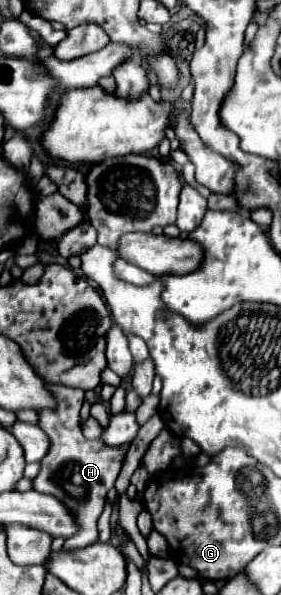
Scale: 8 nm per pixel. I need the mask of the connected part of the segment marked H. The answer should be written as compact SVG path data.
M47 386L51 394L57 400L57 406L53 410L39 410L39 428L49 436L51 448L49 454L41 460L41 472L33 480L33 486L37 492L51 492L57 496L77 518L81 530L67 538L65 550L73 548L85 548L93 542L97 542L97 518L103 512L105 496L115 486L115 480L121 472L123 458L129 450L129 444L123 444L119 448L105 446L101 440L87 440L79 426L79 410L85 400L85 392L81 388L69 388L69 386Z

